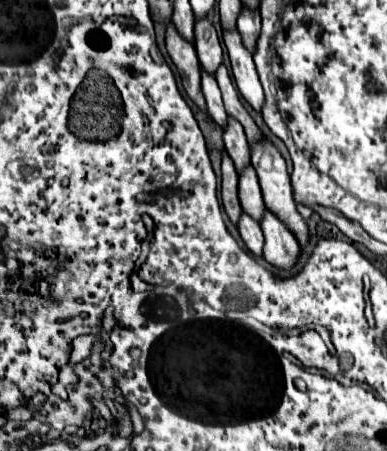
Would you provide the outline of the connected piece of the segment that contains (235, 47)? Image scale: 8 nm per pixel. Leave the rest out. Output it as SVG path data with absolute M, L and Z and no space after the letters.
M224 28L224 44L228 48L232 74L240 94L252 108L260 110L264 104L264 90L254 68L252 52L242 44L242 36L236 28Z

